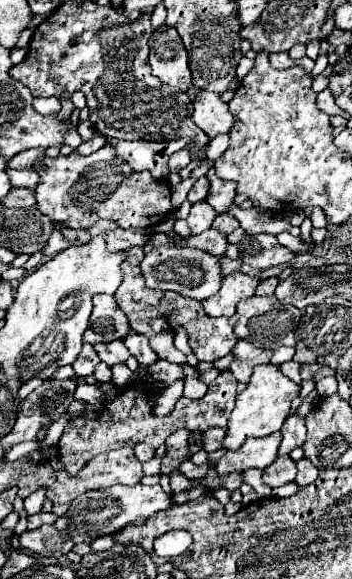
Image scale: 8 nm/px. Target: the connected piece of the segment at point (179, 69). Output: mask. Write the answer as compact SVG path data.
M173 26L157 28L149 38L149 48L151 48L149 54L151 74L159 78L163 84L187 92L193 86L193 82L191 82L187 50L177 30Z

